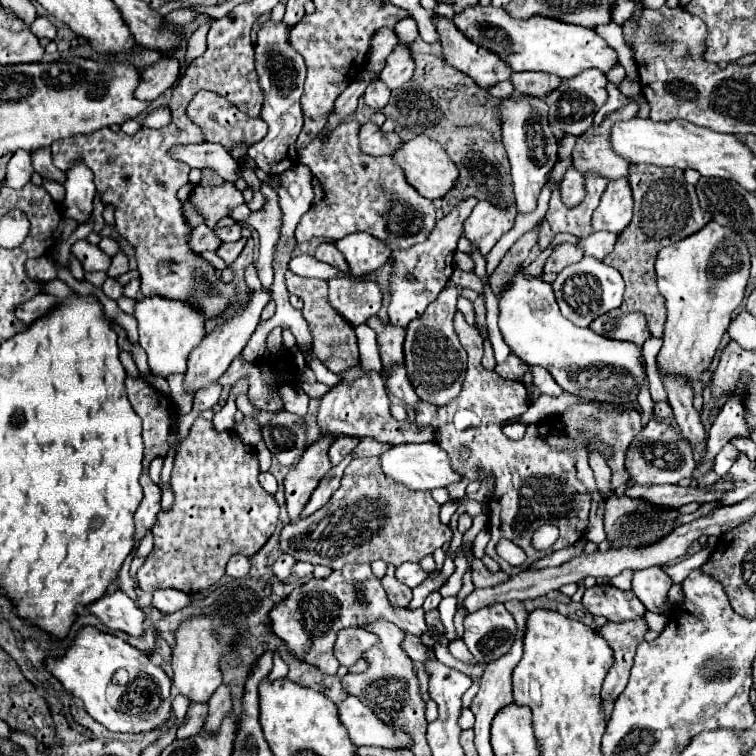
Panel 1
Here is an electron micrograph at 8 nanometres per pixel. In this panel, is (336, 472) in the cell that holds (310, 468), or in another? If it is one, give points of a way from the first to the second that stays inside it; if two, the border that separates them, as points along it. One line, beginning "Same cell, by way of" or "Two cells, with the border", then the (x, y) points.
Two cells, with the border (300, 518), (305, 506), (309, 503), (310, 497), (313, 495), (314, 489), (317, 488), (319, 482), (331, 470), (332, 466)

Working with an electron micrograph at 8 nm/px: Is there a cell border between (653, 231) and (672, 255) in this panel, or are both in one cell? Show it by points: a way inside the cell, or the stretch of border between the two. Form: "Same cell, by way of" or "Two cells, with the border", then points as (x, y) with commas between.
Two cells, with the border (661, 293), (658, 289), (655, 270), (659, 252), (668, 245), (676, 244), (680, 242), (680, 239), (685, 239), (687, 236), (695, 234), (701, 228)

